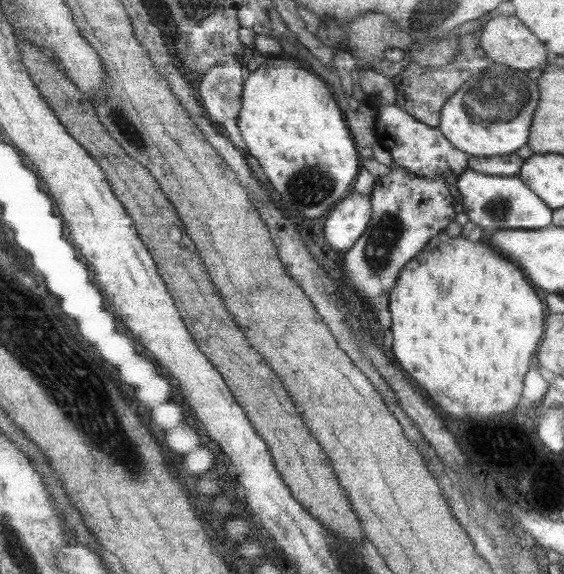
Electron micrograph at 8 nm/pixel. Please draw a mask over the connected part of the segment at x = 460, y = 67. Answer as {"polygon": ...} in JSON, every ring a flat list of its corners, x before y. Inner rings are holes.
{"polygon":[[474,31,463,35,460,55,445,67,424,67,413,61,404,66,402,72,392,77,398,91,397,106,403,107,403,110,426,125,439,128,442,111,449,98,453,97,473,76,480,76,486,69,496,64,496,61,491,59,481,47,481,34,481,31]]}

